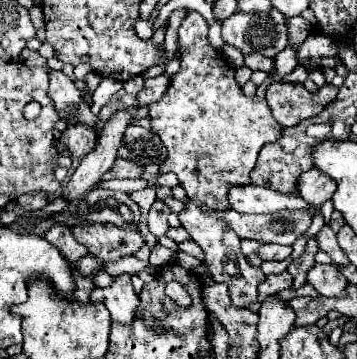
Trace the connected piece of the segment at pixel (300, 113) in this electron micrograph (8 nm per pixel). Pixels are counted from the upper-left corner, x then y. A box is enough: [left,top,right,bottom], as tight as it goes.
[267,82,337,128]

